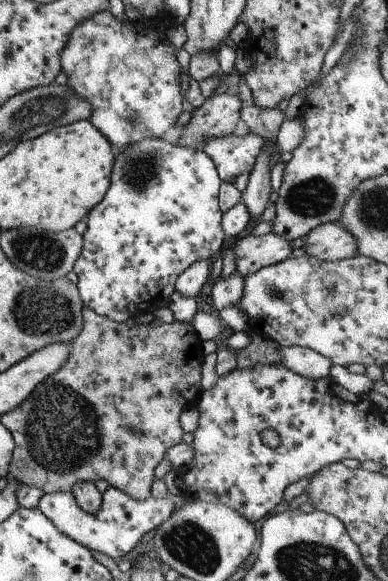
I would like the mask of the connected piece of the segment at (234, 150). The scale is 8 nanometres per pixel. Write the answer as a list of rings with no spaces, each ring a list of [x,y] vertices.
[[[250,132],[206,140],[202,151],[213,161],[221,182],[244,191],[263,139]]]

